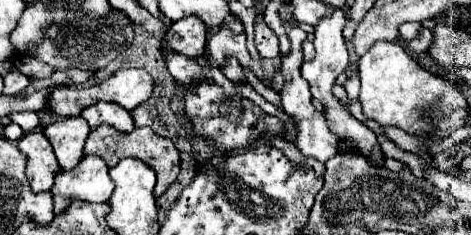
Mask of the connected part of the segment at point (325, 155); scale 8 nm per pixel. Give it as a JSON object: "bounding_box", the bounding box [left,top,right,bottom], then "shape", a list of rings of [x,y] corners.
{"bounding_box":[281,20,337,162],"shape":[[[283,20],[283,26],[287,30],[287,36],[291,40],[291,52],[287,56],[283,56],[283,62],[281,62],[281,68],[283,68],[283,74],[287,78],[285,86],[283,86],[283,92],[281,92],[281,102],[283,102],[283,110],[295,118],[297,122],[297,138],[295,138],[295,146],[299,148],[299,152],[307,158],[315,158],[319,162],[327,162],[329,158],[333,158],[337,154],[337,136],[333,136],[325,124],[325,116],[321,112],[317,112],[311,104],[311,92],[309,92],[309,84],[305,84],[305,80],[301,78],[301,72],[299,72],[299,66],[301,66],[301,60],[303,60],[303,52],[301,52],[301,42],[307,38],[307,34],[301,30],[301,28],[293,28],[291,24],[287,24]]]}

